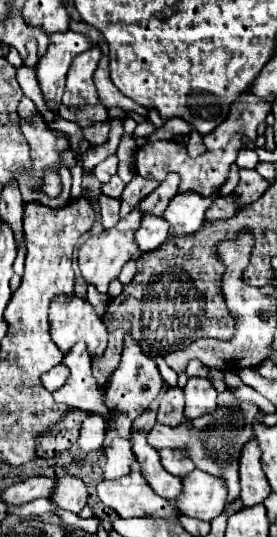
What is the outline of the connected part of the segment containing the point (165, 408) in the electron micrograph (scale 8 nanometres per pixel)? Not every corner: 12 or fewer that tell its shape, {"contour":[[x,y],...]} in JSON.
{"contour":[[167,388],[157,420],[179,426],[185,420],[183,388]]}

